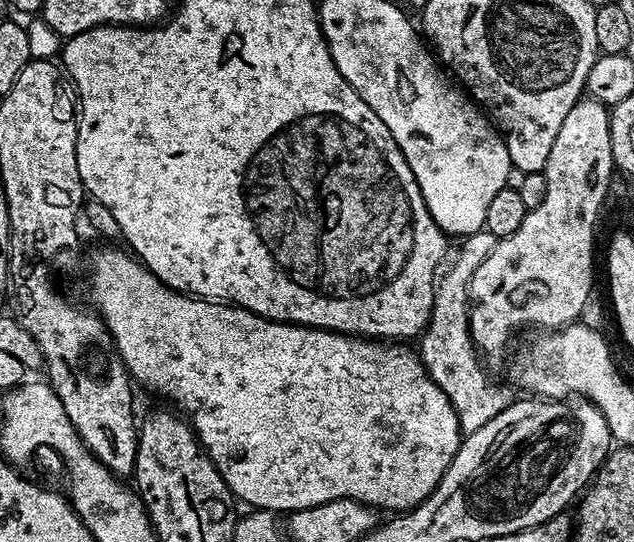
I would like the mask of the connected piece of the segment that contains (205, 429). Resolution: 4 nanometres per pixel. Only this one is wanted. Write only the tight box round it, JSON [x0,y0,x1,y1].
[88,245,462,513]

